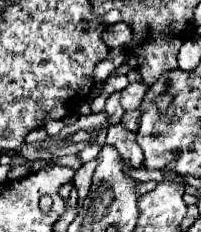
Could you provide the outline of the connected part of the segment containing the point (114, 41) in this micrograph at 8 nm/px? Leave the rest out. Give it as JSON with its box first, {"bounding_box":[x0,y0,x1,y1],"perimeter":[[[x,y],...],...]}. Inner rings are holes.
{"bounding_box":[105,22,133,48],"perimeter":[[[117,22],[117,24],[111,24],[107,26],[105,30],[105,44],[109,48],[123,48],[123,46],[129,46],[129,42],[133,40],[131,36],[131,28],[123,22]]]}

